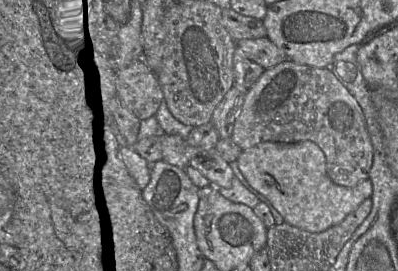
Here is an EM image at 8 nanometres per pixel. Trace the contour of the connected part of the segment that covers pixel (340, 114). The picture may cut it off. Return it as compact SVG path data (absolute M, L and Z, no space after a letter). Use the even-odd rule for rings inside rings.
M292 60L265 69L248 90L236 118L231 139L242 150L266 141L278 143L313 141L325 154L326 172L329 178L335 184L349 188L369 178L373 163L373 146L366 118L354 96L336 78L330 68L312 67Z

